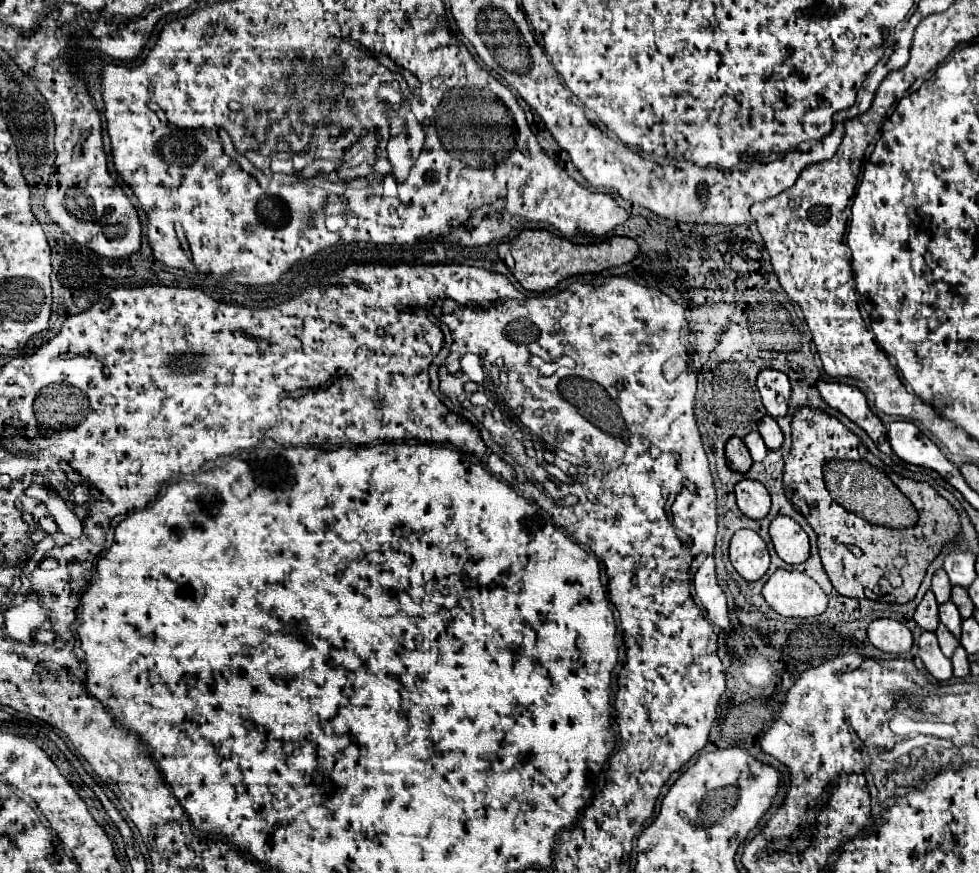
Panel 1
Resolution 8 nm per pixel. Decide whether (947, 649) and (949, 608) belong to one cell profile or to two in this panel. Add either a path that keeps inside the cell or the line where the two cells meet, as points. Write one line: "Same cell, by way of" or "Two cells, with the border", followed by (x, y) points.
Two cells, with the border (939, 623), (943, 623), (948, 628), (948, 631), (950, 631), (950, 633), (953, 633), (953, 636), (957, 640), (959, 640)

